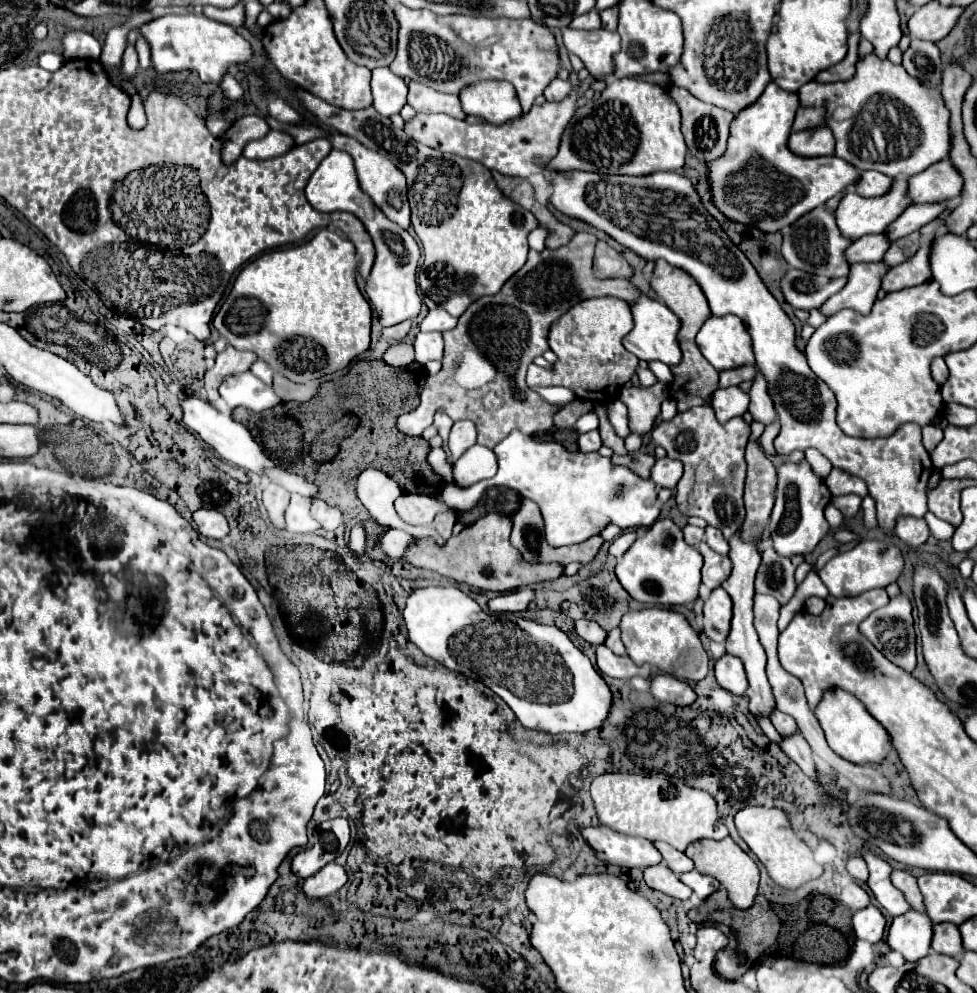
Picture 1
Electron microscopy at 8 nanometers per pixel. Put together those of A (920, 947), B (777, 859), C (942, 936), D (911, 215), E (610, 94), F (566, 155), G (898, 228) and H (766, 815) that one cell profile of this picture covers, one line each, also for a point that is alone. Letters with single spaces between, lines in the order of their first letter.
A
B H
C
D G
E F

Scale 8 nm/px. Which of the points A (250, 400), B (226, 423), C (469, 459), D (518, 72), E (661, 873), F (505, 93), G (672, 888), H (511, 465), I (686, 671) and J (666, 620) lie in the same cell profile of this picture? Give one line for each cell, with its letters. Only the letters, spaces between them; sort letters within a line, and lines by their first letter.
A
B
C
D
E G
F
H
I J

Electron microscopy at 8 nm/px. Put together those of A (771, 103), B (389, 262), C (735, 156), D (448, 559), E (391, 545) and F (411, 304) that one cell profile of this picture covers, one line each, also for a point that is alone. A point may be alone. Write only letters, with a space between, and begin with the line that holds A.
A C
B F
D
E

